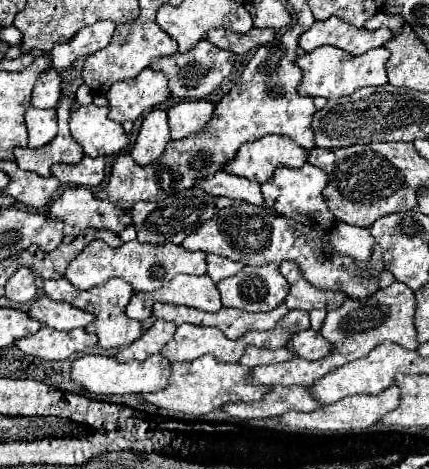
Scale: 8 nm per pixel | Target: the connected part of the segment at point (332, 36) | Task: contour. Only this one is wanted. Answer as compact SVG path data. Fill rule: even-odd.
M329 17L325 21L315 21L311 29L299 37L299 47L303 51L313 51L321 45L333 45L349 51L351 55L363 55L369 49L381 47L385 41L389 41L389 37L389 29L357 29L337 17Z

